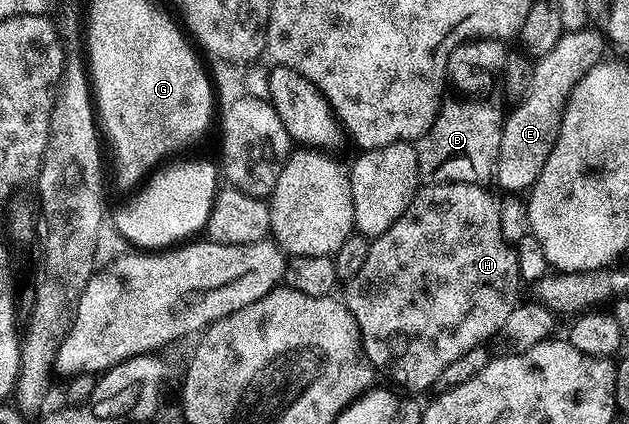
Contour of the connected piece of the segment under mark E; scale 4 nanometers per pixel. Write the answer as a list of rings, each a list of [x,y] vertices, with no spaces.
[[[594,27],[582,28],[580,32],[564,31],[563,36],[549,50],[549,54],[538,57],[531,69],[531,81],[523,96],[518,97],[516,106],[512,112],[506,113],[501,134],[501,146],[495,159],[493,173],[494,183],[499,183],[507,192],[526,193],[535,185],[535,180],[541,174],[545,162],[555,145],[555,138],[559,133],[559,117],[563,114],[563,107],[567,104],[567,95],[575,88],[577,82],[584,74],[600,63],[599,55],[605,50],[605,36],[602,31],[595,32]]]

